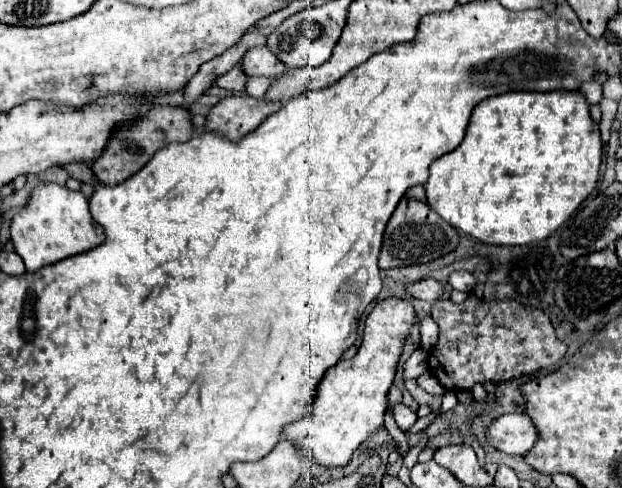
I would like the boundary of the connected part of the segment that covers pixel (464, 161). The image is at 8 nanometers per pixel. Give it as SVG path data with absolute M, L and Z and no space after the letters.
M508 92L482 100L470 118L462 144L434 160L426 182L428 204L454 228L484 244L516 246L546 240L596 188L602 140L580 92Z

